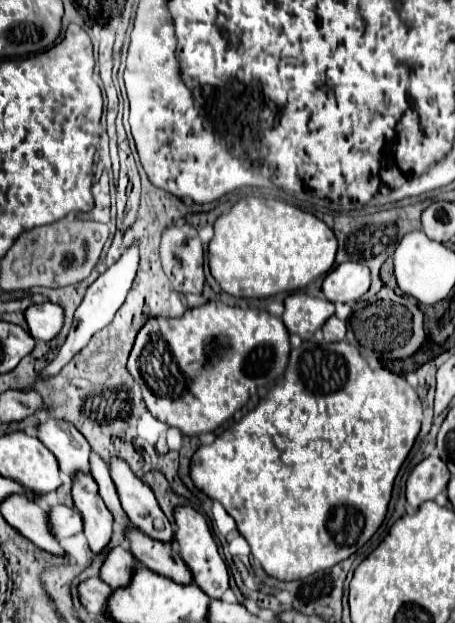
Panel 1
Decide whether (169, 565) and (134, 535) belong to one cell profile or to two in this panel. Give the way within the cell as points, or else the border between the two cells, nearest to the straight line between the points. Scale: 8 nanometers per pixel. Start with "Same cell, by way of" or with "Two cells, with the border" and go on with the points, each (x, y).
Same cell, by way of (150, 553)

